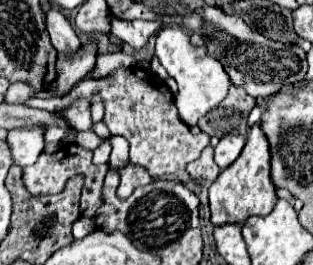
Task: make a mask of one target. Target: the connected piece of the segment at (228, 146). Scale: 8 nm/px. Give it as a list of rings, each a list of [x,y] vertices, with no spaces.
[[[224,136],[220,138],[216,150],[214,150],[214,160],[220,168],[230,166],[242,152],[246,138],[244,136]]]

